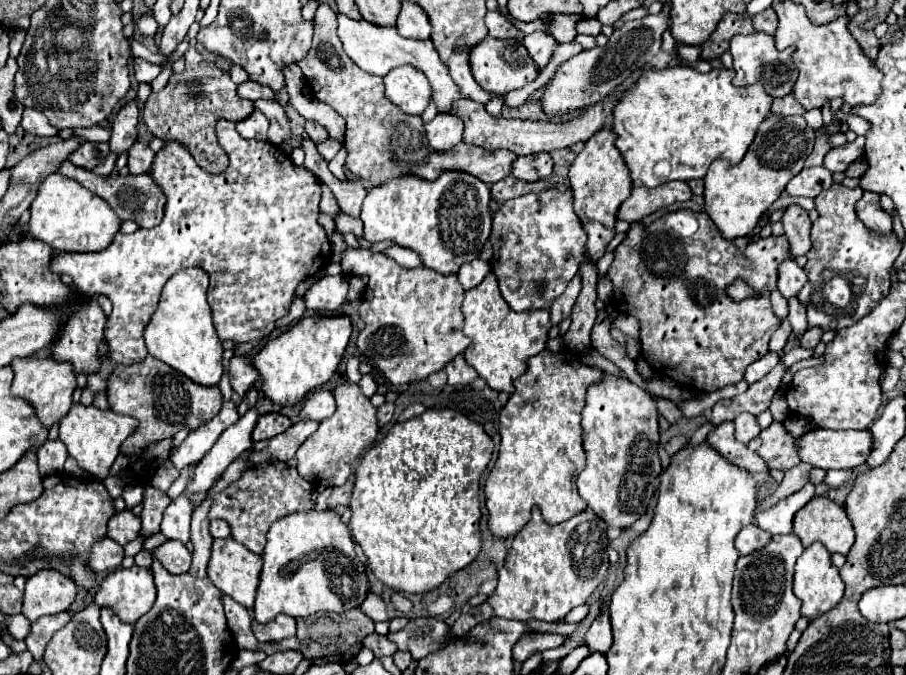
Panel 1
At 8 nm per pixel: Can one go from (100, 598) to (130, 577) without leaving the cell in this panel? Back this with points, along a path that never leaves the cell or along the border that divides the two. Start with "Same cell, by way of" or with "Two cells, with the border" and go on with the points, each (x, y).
Same cell, by way of (123, 574)

